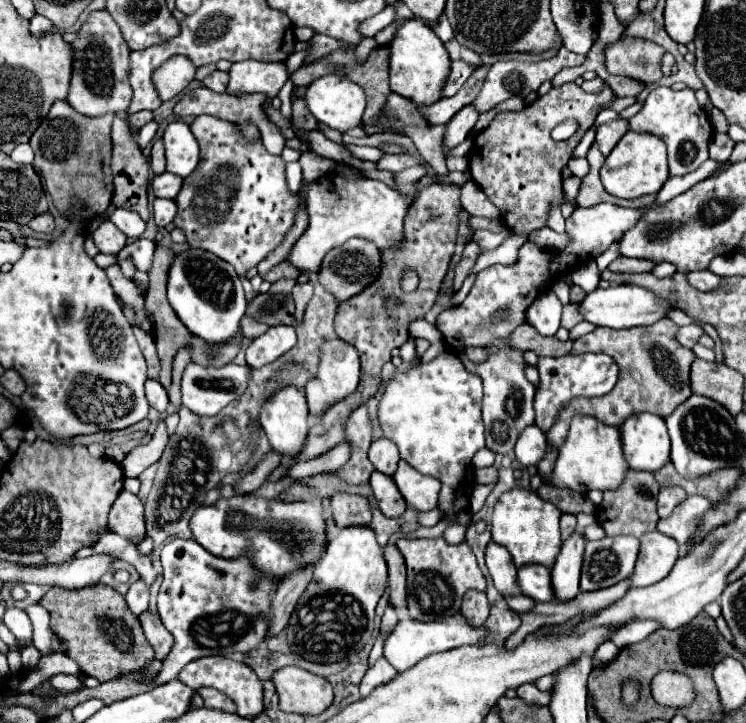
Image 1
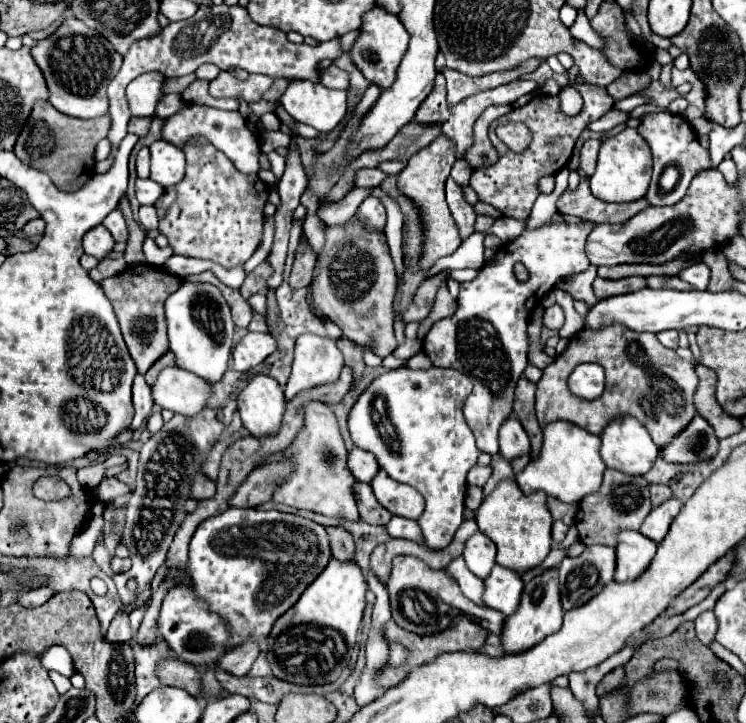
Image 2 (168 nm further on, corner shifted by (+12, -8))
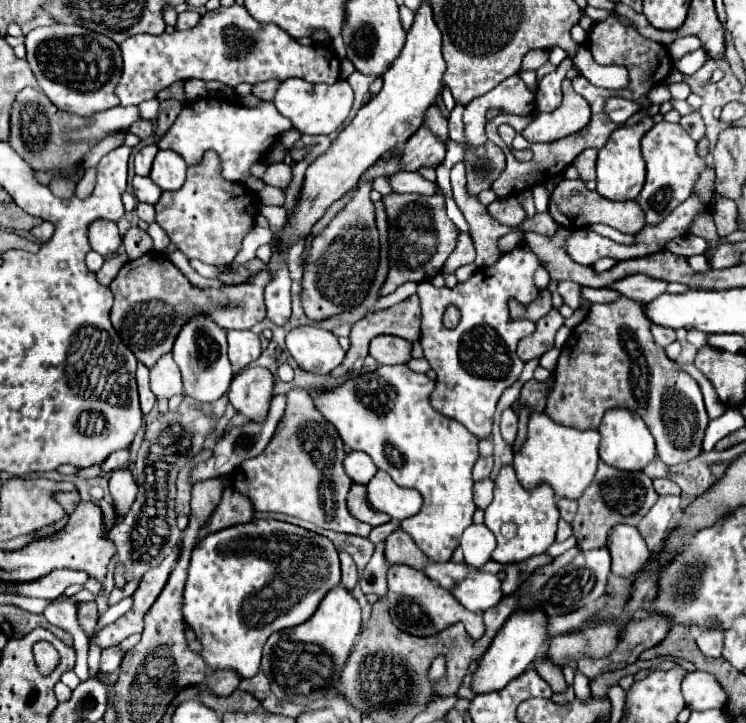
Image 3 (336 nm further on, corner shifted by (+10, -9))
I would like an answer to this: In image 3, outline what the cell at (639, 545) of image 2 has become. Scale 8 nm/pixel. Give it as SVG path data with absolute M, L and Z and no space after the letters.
M614 525L610 529L608 551L612 555L612 573L624 577L636 573L650 555L642 535L632 525Z

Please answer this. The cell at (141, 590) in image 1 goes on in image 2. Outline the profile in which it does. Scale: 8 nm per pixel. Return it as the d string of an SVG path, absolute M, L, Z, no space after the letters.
M120 612L114 616L110 628L108 628L108 634L106 634L106 640L108 642L128 642L132 638L132 630L130 630L130 620L128 620L128 612Z

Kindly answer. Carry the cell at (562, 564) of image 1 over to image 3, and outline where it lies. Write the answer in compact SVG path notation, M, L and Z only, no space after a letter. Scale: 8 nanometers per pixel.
M538 609L538 613L512 613L510 619L506 621L506 625L502 625L502 629L498 631L498 635L494 637L490 649L478 661L478 669L474 671L472 681L470 681L472 693L474 695L486 695L486 693L500 691L514 677L518 677L520 673L524 673L530 667L530 663L544 649L546 623L548 623L548 617L542 613L542 609Z

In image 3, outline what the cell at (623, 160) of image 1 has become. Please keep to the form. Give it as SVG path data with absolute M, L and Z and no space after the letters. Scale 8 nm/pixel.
M652 117L640 119L636 125L630 127L618 127L606 141L606 145L598 151L598 161L596 161L596 171L598 171L598 187L596 191L612 201L628 201L638 197L638 189L642 189L644 179L646 179L646 167L642 161L640 153L640 141L646 135L646 131L654 125Z

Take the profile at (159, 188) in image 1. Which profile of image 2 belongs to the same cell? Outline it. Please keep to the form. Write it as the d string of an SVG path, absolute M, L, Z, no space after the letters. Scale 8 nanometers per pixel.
M136 180L136 198L140 204L156 204L156 200L164 194L164 188L154 180Z

